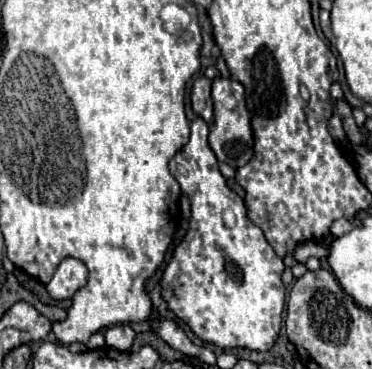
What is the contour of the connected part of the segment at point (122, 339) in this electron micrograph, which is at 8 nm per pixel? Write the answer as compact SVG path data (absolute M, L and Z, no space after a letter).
M114 325L114 327L108 327L104 337L110 347L118 351L130 351L134 341L134 331L130 329L130 325Z

